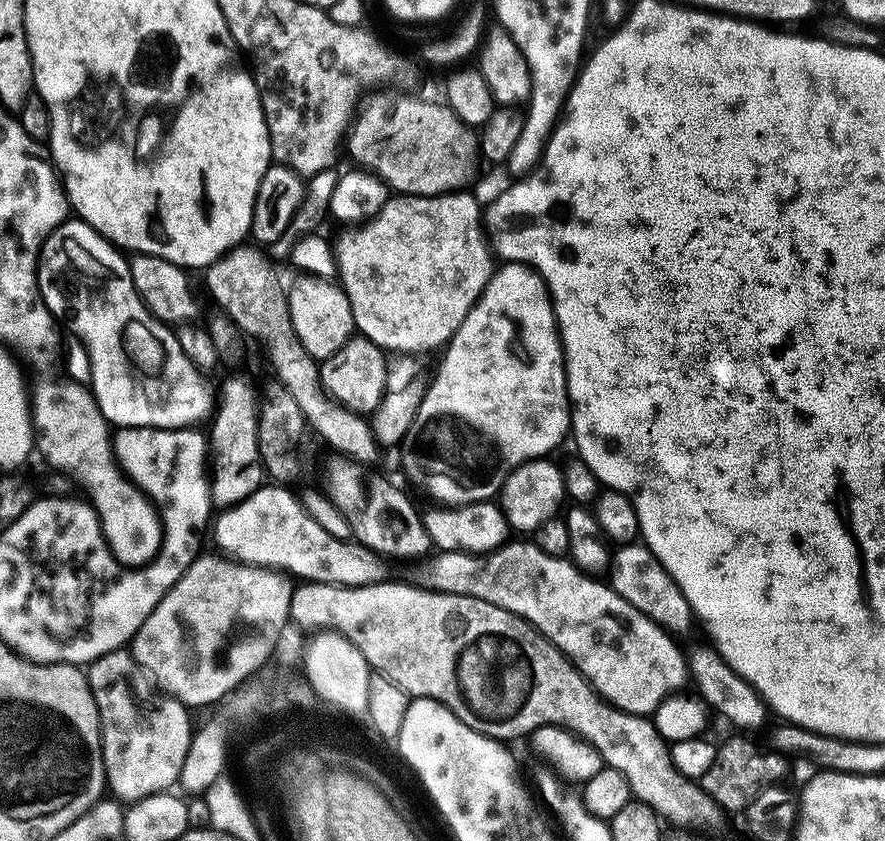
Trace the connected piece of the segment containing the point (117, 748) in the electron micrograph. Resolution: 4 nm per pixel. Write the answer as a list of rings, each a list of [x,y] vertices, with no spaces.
[[[128,650],[102,654],[87,665],[86,675],[100,715],[100,745],[104,755],[107,791],[120,802],[141,800],[169,791],[173,787],[171,784],[175,785],[179,781],[182,762],[186,762],[186,754],[190,750],[194,723],[188,717],[189,709],[176,697],[158,690],[152,677],[137,664]]]

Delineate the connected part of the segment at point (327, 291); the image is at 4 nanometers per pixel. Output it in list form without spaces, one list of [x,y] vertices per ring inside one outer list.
[[[307,274],[297,276],[297,280],[286,288],[290,318],[302,346],[313,359],[323,362],[354,335],[356,323],[352,313],[352,301],[343,287],[331,279]]]

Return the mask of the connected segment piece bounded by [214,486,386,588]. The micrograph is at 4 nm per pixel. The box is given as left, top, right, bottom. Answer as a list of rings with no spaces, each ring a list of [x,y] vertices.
[[[262,486],[254,494],[250,494],[242,502],[225,507],[220,517],[215,517],[216,544],[225,557],[231,558],[242,564],[251,564],[258,568],[279,570],[293,577],[313,584],[341,584],[343,588],[357,588],[371,584],[385,583],[384,564],[385,557],[379,552],[372,552],[368,547],[355,539],[339,540],[332,532],[327,532],[315,519],[313,513],[307,512],[303,503],[292,492],[287,492],[287,487]]]

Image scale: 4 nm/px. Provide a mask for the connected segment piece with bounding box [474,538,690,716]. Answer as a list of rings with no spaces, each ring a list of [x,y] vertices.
[[[516,538],[498,548],[477,554],[474,566],[486,566],[486,590],[480,590],[482,602],[502,606],[518,614],[528,624],[533,624],[547,640],[567,658],[592,689],[605,702],[635,716],[648,716],[656,711],[668,696],[679,693],[680,688],[690,680],[688,661],[685,653],[675,644],[673,637],[660,628],[653,620],[646,618],[626,598],[622,598],[612,588],[595,575],[580,571],[571,559],[546,554],[534,542]]]

